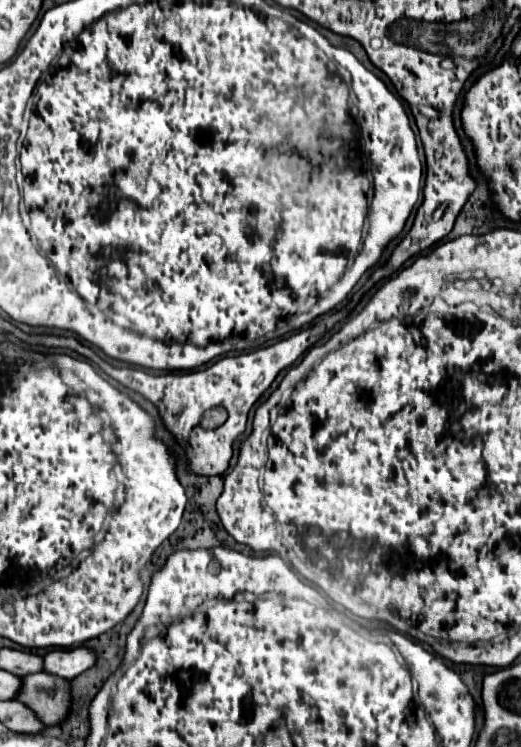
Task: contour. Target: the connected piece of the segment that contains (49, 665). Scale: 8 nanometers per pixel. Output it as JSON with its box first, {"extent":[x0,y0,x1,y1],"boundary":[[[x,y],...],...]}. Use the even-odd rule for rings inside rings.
{"extent":[44,646,96,680],"boundary":[[[78,646],[74,650],[54,650],[44,658],[44,670],[50,674],[58,674],[66,680],[76,678],[96,664],[96,652],[86,646]]]}

